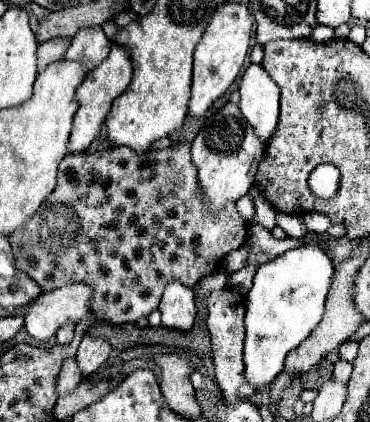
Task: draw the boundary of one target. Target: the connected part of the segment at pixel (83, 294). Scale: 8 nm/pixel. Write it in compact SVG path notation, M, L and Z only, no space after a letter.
M67 284L59 290L51 290L45 292L43 296L39 296L39 300L35 300L29 306L29 316L25 314L25 330L31 338L39 340L39 342L49 342L51 338L55 338L57 328L63 326L69 320L81 320L85 318L91 310L89 310L89 300L91 300L91 286L87 284Z

